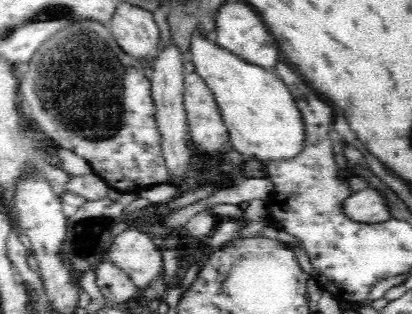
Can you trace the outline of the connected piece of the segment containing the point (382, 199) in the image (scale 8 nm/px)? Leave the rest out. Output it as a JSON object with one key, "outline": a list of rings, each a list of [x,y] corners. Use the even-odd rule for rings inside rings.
{"outline":[[[374,188],[353,192],[344,203],[345,215],[354,221],[375,224],[389,221],[391,212],[386,196]]]}

